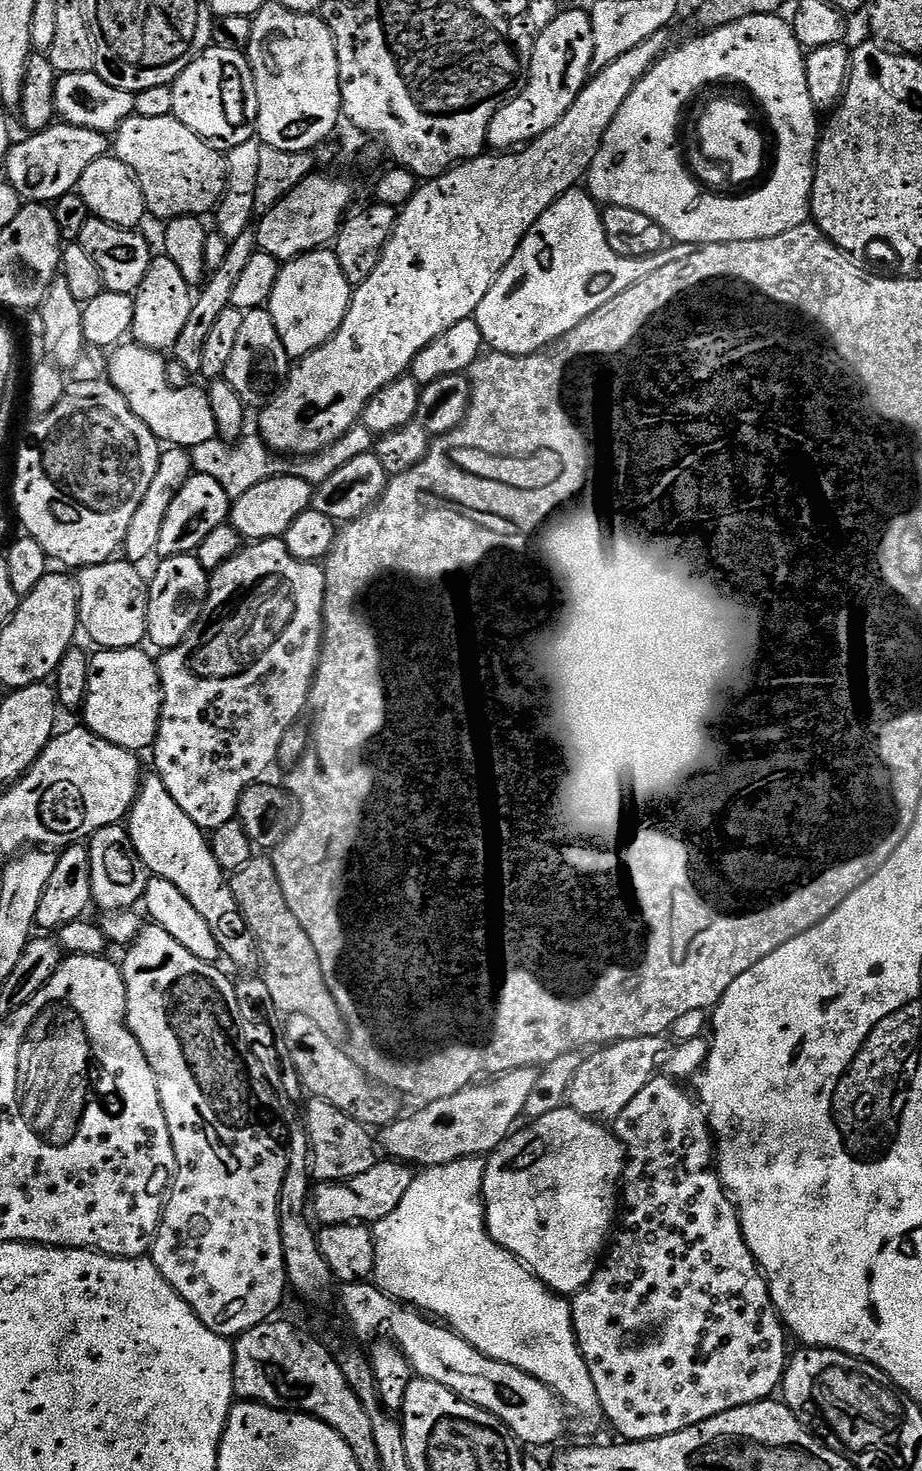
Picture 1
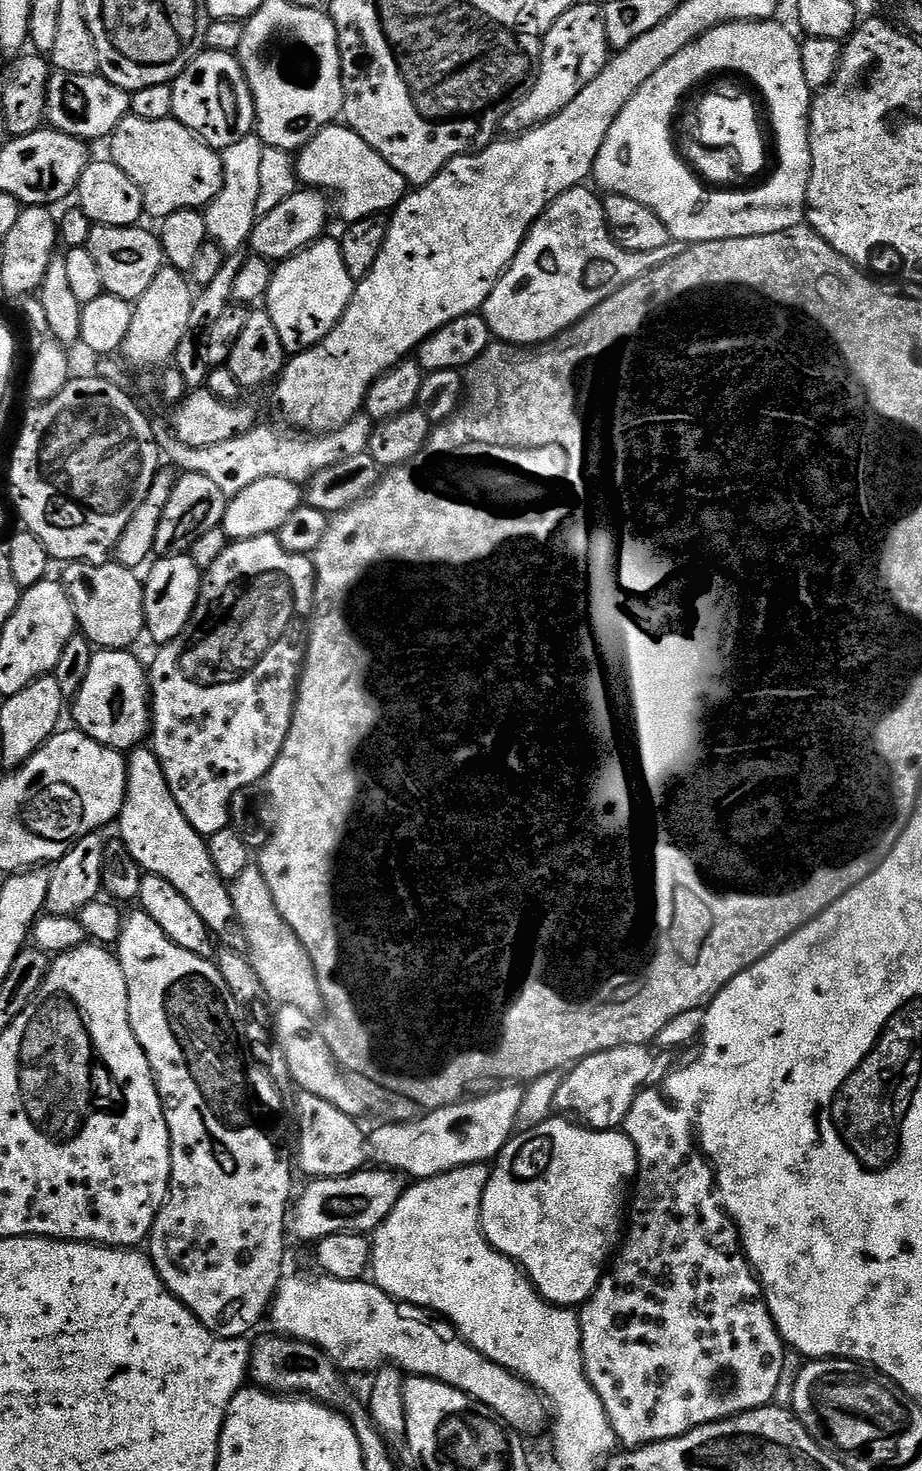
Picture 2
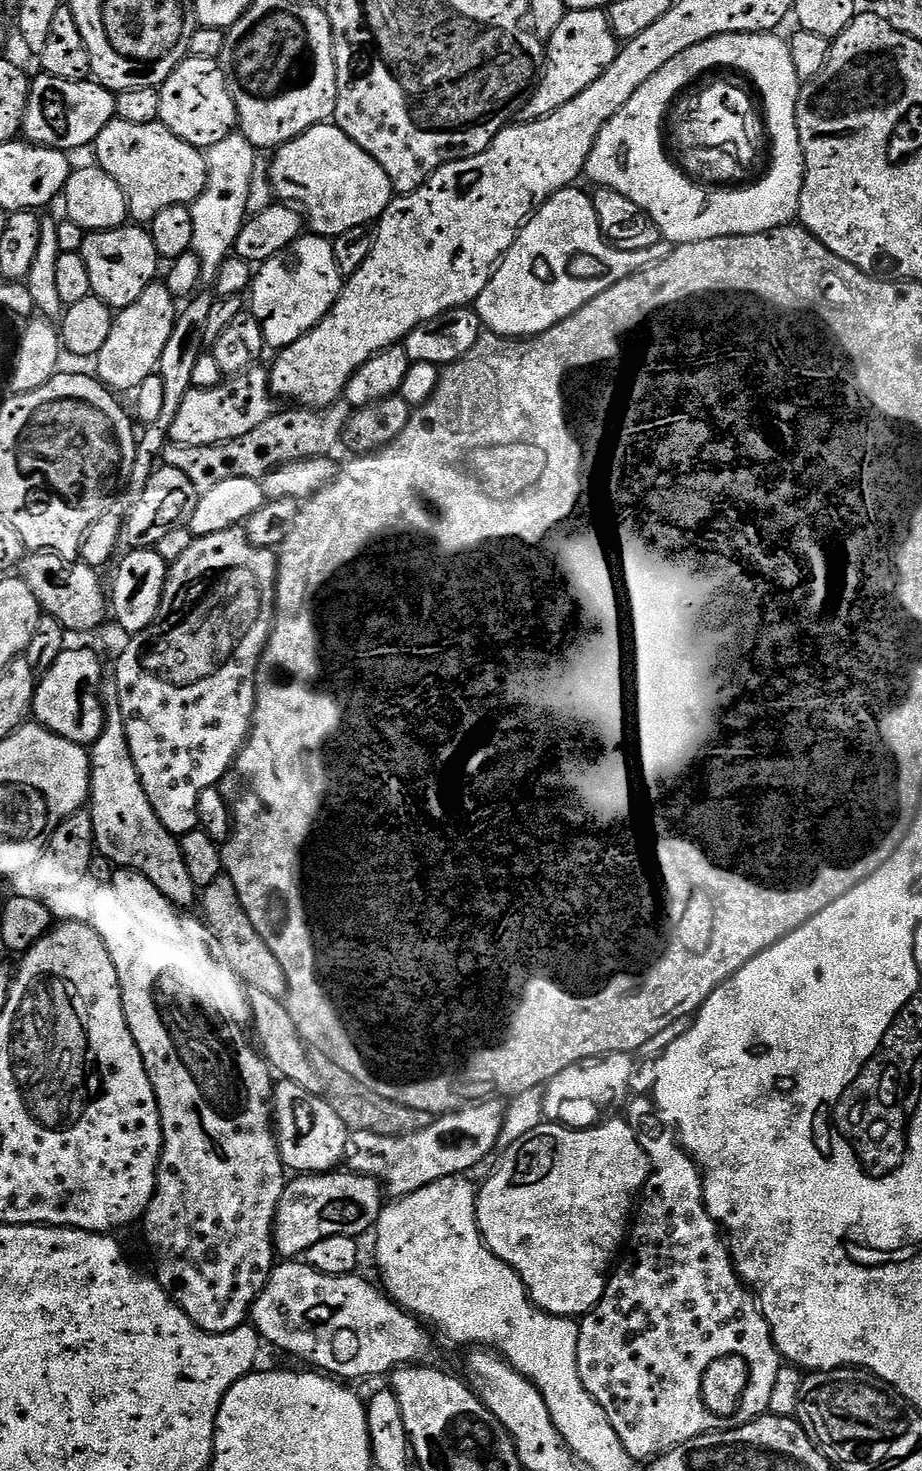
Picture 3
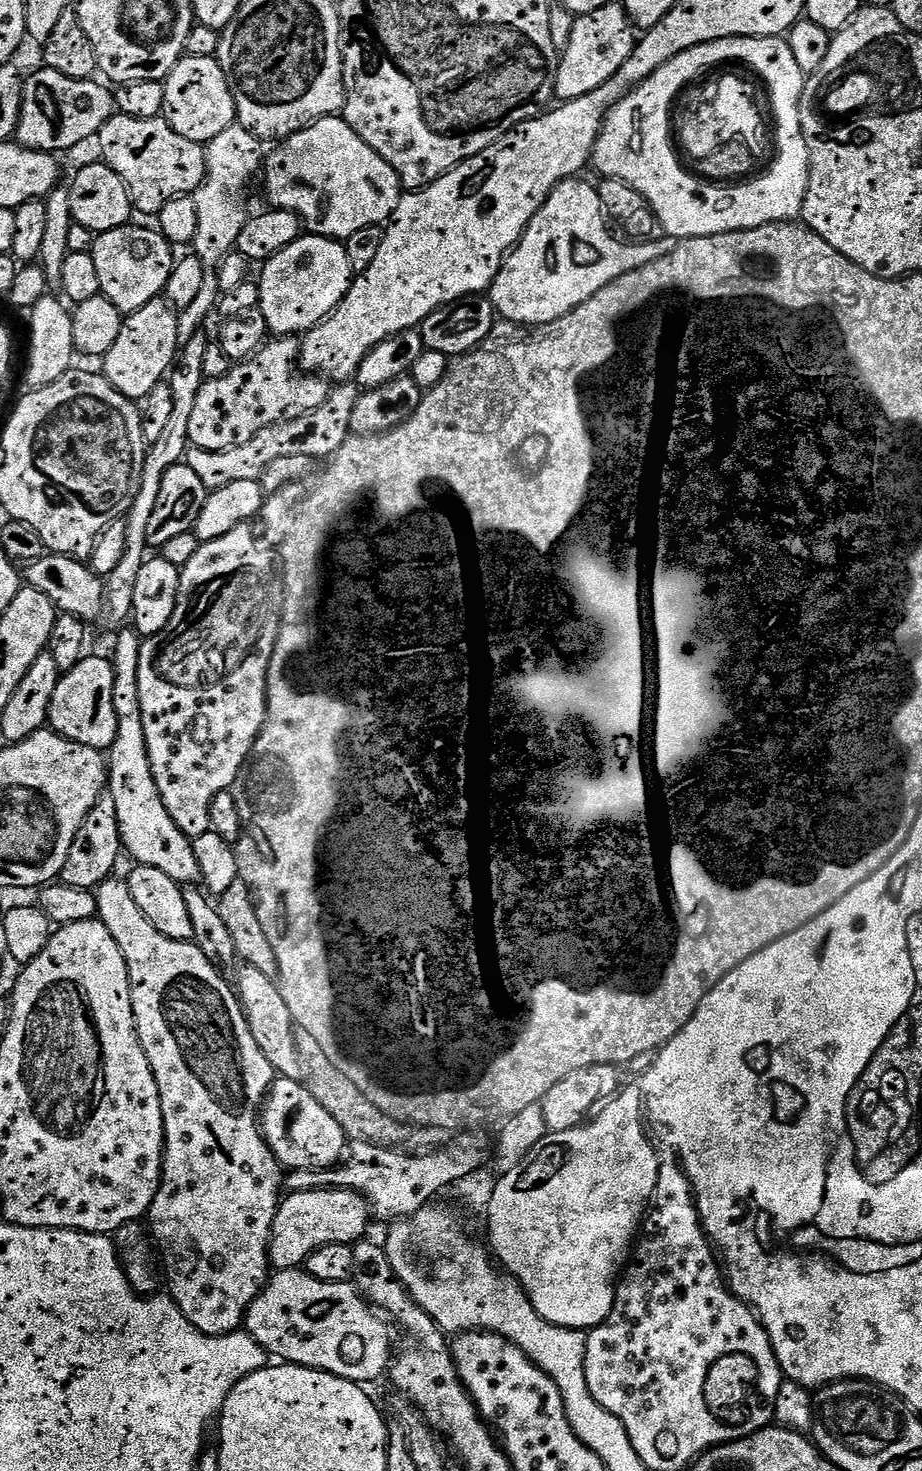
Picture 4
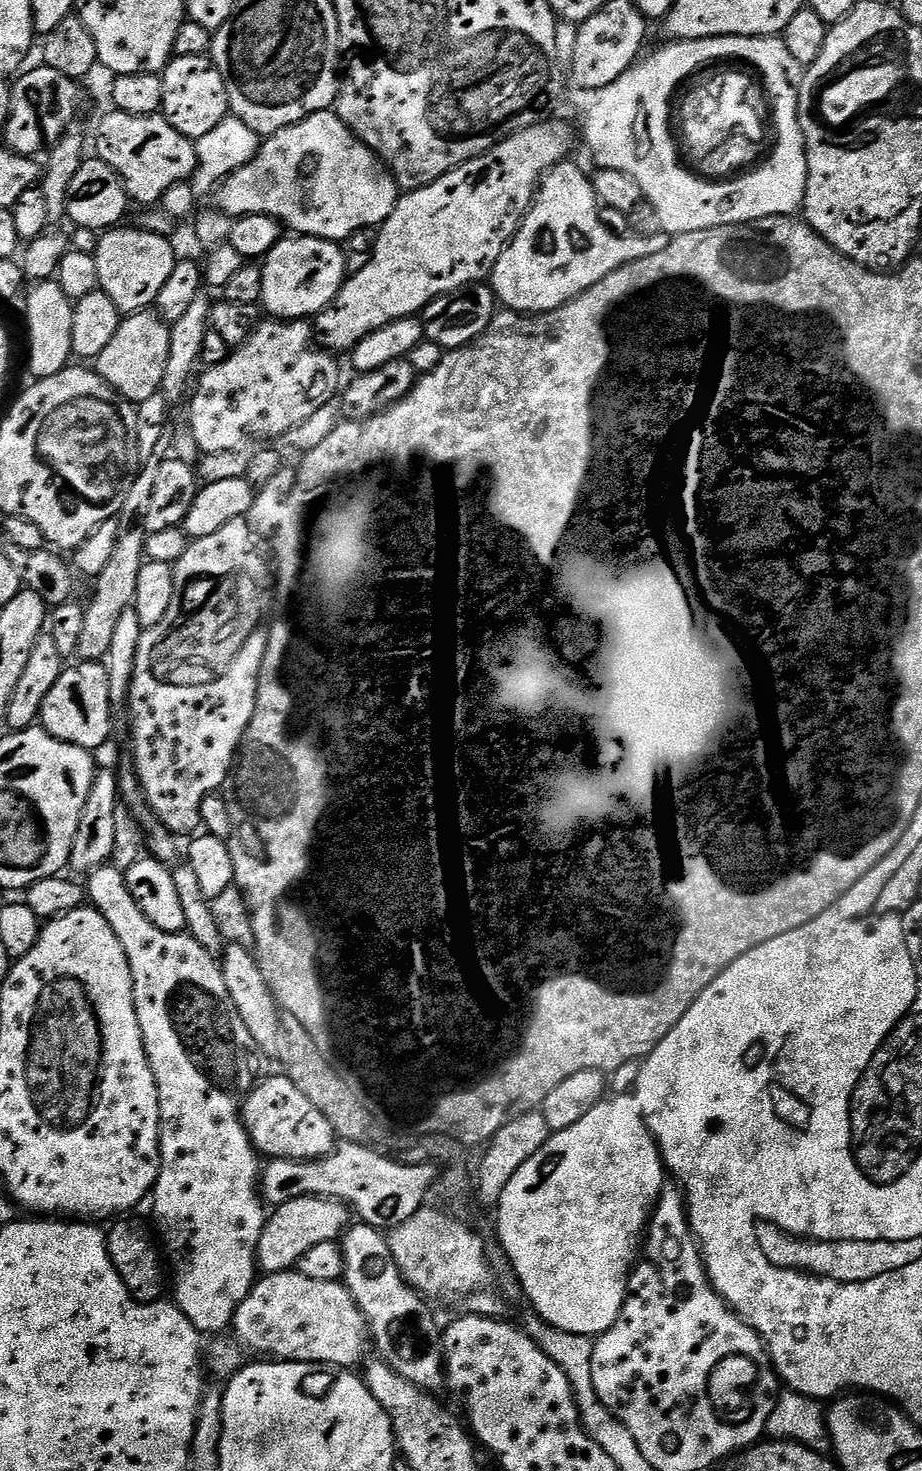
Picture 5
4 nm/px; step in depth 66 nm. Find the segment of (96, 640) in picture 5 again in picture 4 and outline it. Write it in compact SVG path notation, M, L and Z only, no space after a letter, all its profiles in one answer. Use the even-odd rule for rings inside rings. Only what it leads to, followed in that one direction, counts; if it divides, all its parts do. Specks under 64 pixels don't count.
M184 384L184 388L174 388L176 401L174 402L174 414L170 414L170 422L166 430L162 430L162 438L151 441L144 458L144 473L142 474L142 486L138 498L134 498L132 509L128 511L126 523L123 525L125 532L124 553L118 566L112 573L106 576L106 616L112 620L124 620L133 615L132 603L134 602L135 579L146 561L146 553L149 551L148 527L150 526L150 514L154 514L154 506L158 502L158 490L162 486L162 478L166 470L170 470L172 464L181 463L185 459L185 452L190 447L188 439L188 427L190 426L190 414L194 410L194 398L196 387L192 384Z

